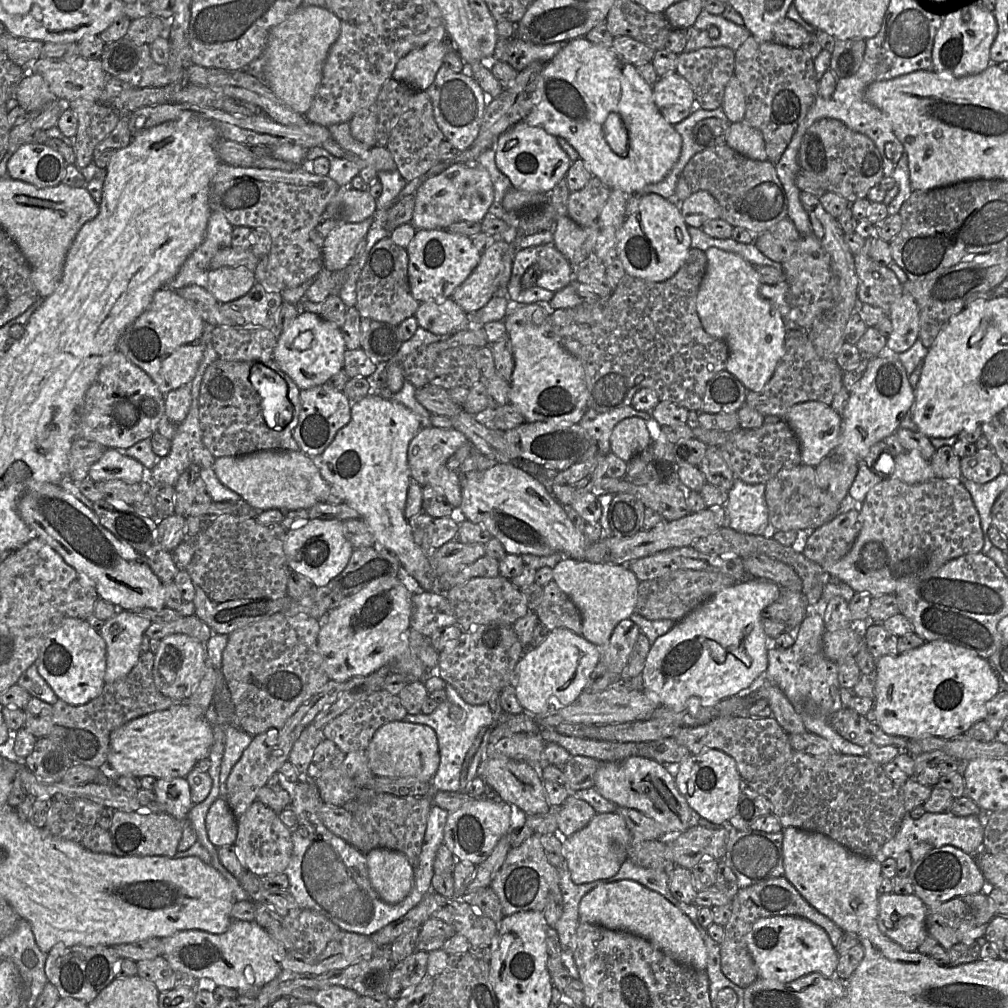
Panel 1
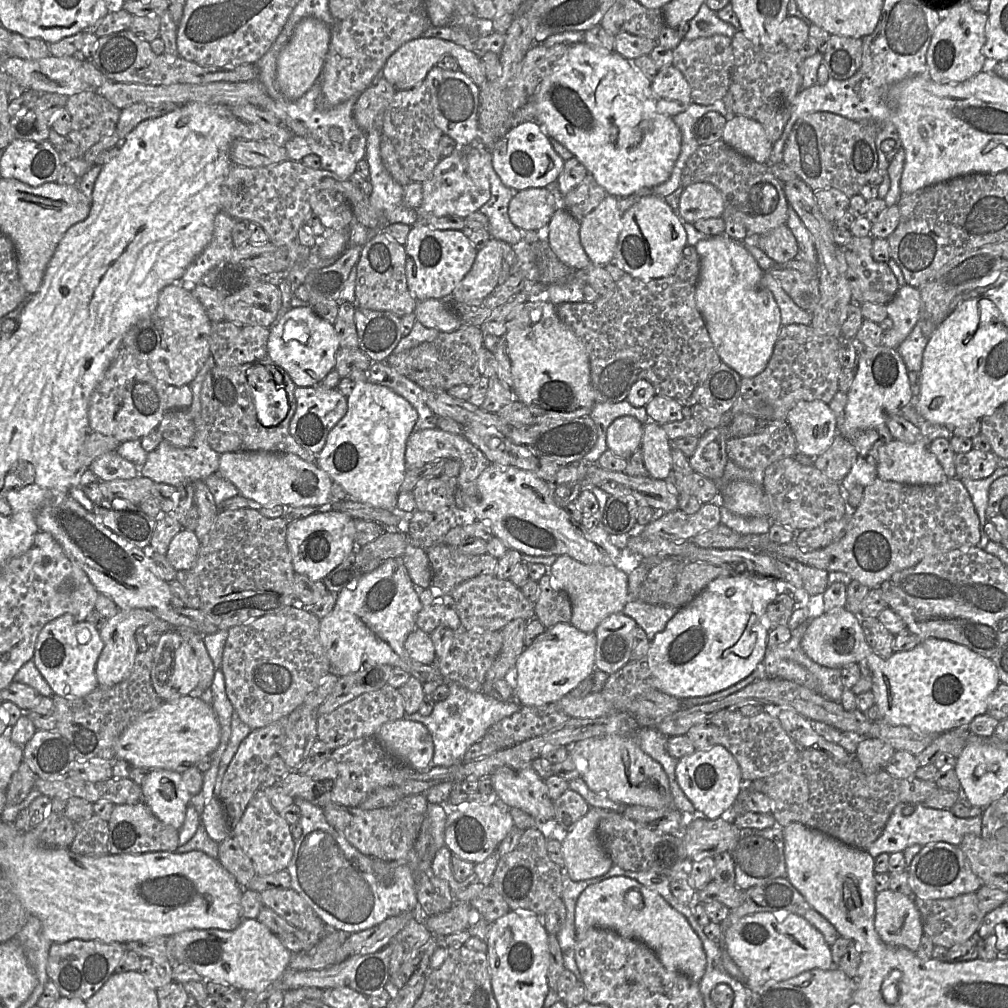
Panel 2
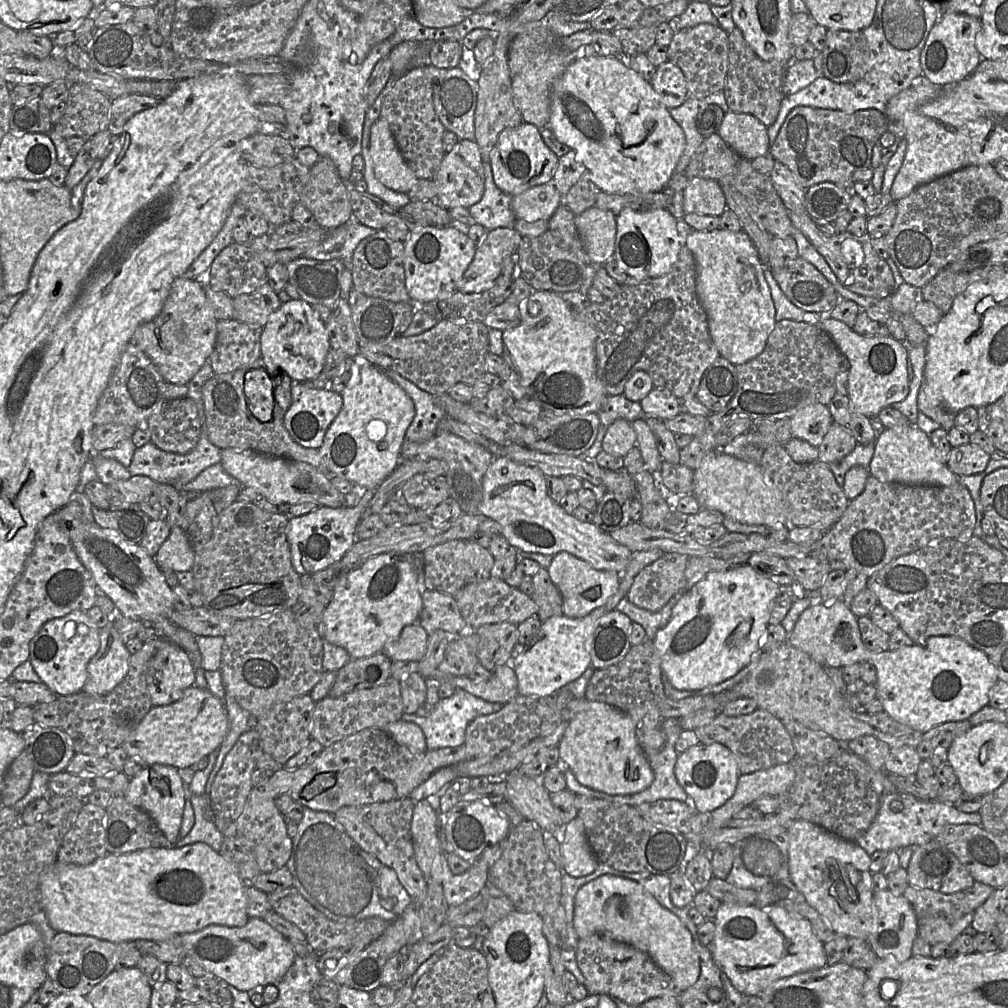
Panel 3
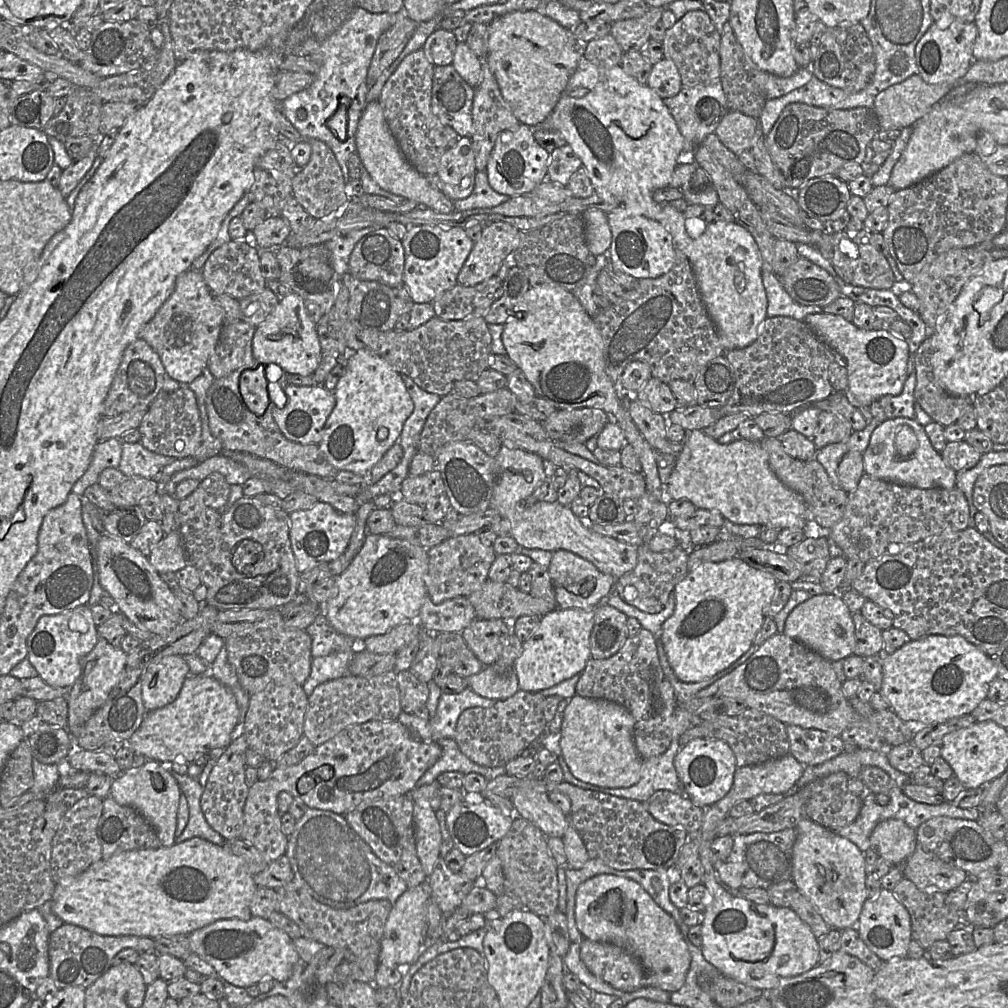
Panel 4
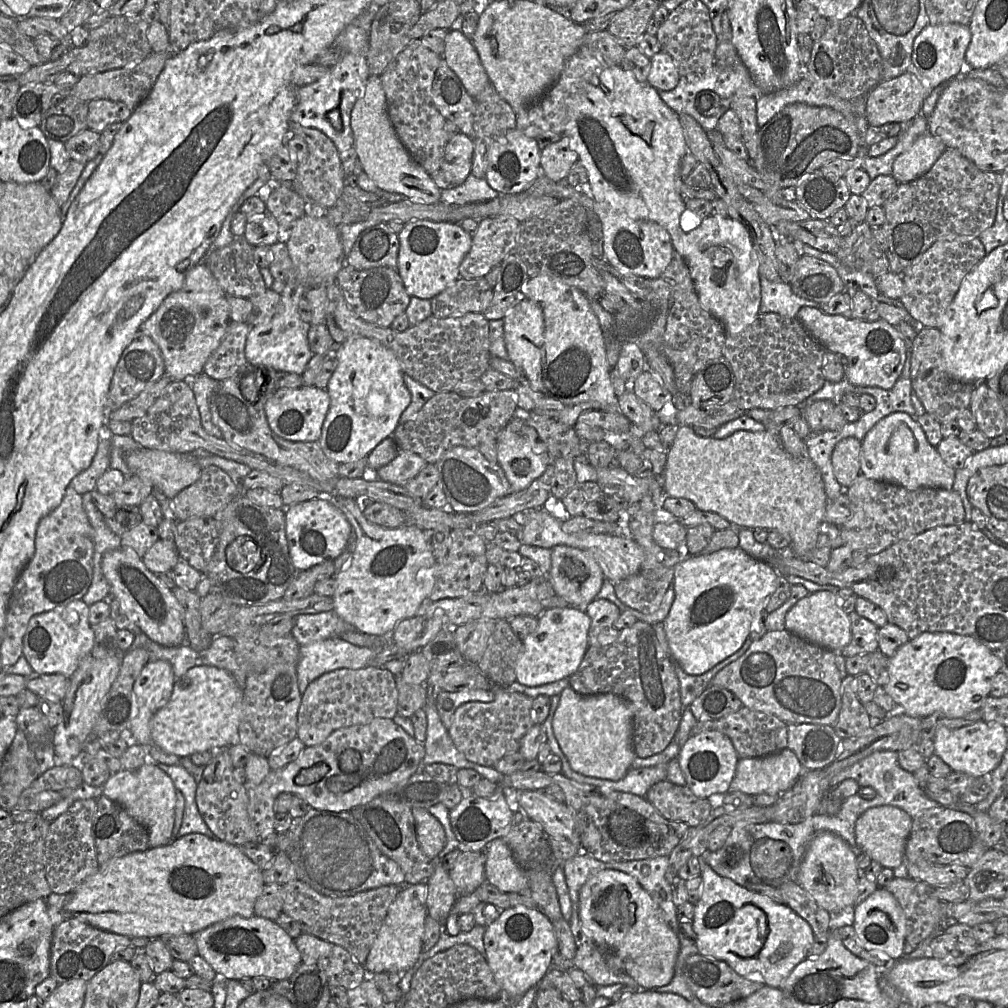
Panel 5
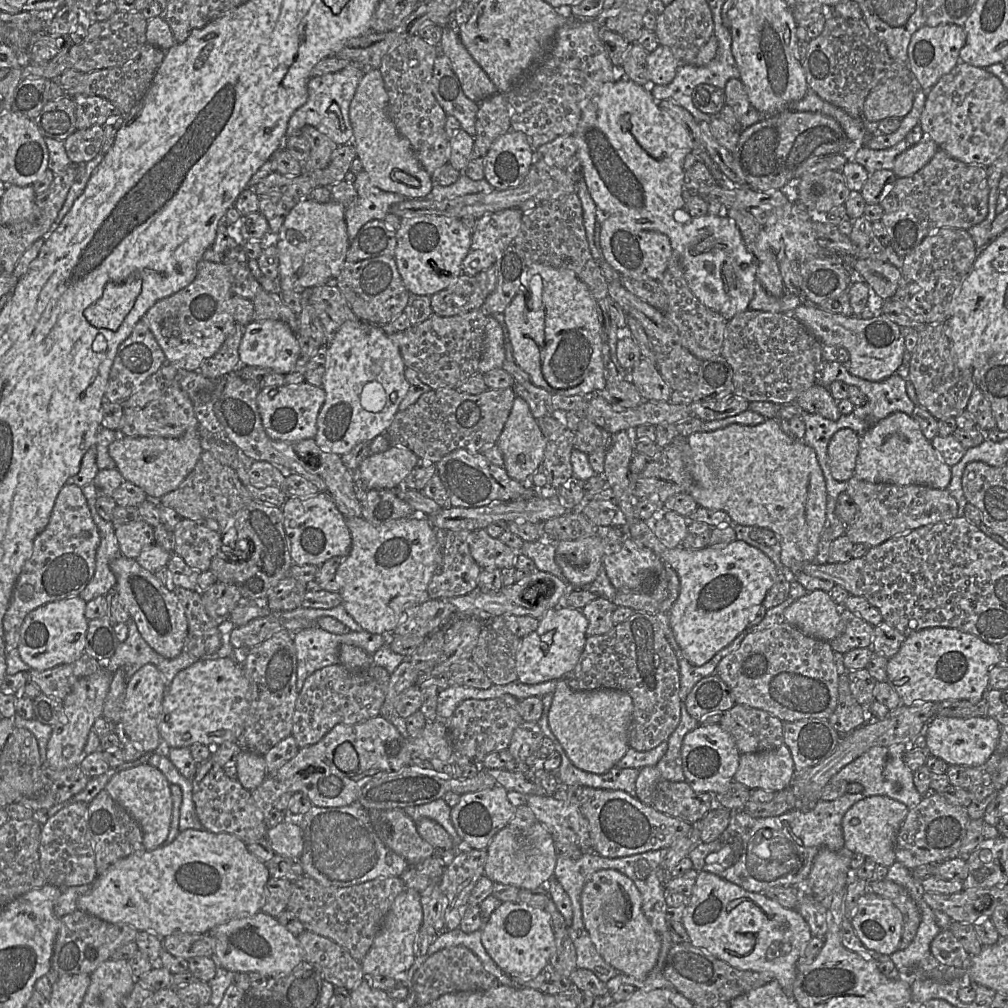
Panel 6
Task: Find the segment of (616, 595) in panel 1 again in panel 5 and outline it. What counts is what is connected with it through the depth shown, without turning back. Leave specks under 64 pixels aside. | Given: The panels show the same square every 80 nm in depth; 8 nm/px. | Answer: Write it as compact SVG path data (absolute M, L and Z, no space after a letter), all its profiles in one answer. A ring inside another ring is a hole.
M557 545L551 550L551 569L546 575L555 594L563 597L570 606L585 609L590 602L597 598L605 579L600 566L592 555L584 550L566 545Z

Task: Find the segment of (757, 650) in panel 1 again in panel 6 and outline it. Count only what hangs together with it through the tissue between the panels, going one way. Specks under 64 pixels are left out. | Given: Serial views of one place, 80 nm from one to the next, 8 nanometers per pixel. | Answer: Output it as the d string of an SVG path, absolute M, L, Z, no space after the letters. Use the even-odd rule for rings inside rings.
M622 430L611 435L603 477L626 519L627 536L639 546L650 549L676 571L680 579L680 591L669 611L670 624L685 658L693 666L702 666L751 626L768 591L777 580L777 568L761 550L738 539L699 550L687 550L681 546L668 548L662 543L645 521L635 516L634 503L638 499L631 493L629 466L636 452L636 440L630 431Z

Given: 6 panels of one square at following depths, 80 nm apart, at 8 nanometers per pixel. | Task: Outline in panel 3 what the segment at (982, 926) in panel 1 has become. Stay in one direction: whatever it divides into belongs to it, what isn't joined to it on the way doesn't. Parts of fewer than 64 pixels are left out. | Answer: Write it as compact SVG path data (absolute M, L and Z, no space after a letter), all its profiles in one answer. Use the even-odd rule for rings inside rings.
M909 885L903 892L903 896L910 902L916 913L918 936L931 946L937 943L949 945L961 933L971 931L974 910L966 906L963 892L945 894Z

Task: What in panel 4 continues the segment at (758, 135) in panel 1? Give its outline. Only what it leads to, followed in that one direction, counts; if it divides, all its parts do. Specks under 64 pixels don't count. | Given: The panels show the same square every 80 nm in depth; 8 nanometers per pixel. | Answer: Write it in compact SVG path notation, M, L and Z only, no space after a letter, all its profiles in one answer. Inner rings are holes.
M728 111L720 120L715 132L720 141L735 155L750 150L759 121L738 111Z

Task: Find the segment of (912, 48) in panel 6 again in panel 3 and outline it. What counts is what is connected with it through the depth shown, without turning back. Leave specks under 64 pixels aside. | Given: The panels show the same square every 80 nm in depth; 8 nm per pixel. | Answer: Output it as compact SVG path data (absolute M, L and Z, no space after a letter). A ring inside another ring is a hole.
M944 13L931 29L921 52L922 75L931 83L941 86L950 86L968 78L982 61L976 48L976 36L981 29L979 18L962 13Z

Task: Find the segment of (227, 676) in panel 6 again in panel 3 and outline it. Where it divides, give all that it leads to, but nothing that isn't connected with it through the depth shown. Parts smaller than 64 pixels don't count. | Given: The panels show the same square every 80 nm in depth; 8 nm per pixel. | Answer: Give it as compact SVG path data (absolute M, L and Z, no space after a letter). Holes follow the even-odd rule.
M191 686L184 691L176 702L165 706L153 706L135 731L121 745L128 757L137 759L137 763L146 767L152 764L173 766L177 769L191 767L199 760L219 749L229 730L228 713L224 703L208 689Z

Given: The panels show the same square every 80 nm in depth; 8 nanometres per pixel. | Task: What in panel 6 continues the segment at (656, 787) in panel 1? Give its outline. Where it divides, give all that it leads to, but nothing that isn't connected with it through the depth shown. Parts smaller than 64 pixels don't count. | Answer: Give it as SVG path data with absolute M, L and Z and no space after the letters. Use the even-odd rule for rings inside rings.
M559 679L553 693L548 723L577 768L604 774L615 767L630 748L629 727L632 713L633 701L625 691L608 688L575 691L563 679Z

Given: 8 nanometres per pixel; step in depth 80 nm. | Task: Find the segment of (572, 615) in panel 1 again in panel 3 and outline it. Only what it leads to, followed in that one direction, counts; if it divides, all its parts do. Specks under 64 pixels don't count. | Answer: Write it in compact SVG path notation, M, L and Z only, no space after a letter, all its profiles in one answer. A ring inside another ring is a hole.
M541 568L532 576L532 599L538 606L538 618L543 622L552 616L563 615L563 599L553 584L546 568Z

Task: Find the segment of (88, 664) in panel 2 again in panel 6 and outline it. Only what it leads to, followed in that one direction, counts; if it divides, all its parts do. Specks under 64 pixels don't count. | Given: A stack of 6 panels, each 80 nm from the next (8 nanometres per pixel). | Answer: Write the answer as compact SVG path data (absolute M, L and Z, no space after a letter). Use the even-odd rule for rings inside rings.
M72 597L49 602L31 610L24 618L17 647L21 659L33 670L43 671L61 664L70 664L85 654L88 620L85 617L86 602L80 597Z

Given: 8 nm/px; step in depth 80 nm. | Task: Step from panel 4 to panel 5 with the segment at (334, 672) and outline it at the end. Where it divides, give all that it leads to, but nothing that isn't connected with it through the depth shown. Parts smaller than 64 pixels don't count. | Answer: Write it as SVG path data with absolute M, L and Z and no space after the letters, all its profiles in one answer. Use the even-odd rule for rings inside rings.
M340 637L316 641L300 646L300 656L296 665L299 691L303 694L307 686L321 675L341 668L359 669L373 664L379 648L359 647Z

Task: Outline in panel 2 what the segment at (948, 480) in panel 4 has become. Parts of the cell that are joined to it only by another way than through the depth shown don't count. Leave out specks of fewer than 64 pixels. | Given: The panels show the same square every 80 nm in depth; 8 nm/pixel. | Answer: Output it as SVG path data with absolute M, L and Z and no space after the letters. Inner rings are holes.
M896 439L879 448L876 471L879 479L911 485L936 485L949 479L927 444Z

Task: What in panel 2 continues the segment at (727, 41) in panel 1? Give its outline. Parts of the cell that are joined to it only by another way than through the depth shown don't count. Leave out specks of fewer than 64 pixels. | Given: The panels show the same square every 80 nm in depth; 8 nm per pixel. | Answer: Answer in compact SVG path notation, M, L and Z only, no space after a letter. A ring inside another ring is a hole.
M706 3L701 5L695 17L689 22L689 26L689 31L685 35L687 40L716 34L732 38L737 31L731 24L722 21Z

